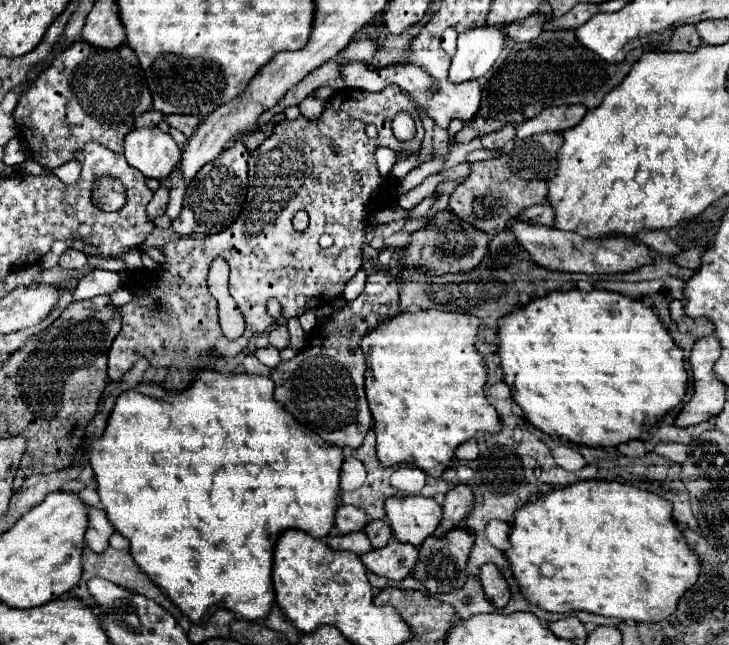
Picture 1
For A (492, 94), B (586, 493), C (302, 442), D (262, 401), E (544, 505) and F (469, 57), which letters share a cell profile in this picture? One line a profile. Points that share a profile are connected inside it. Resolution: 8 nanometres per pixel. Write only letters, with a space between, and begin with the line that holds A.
A
B E
C D
F

